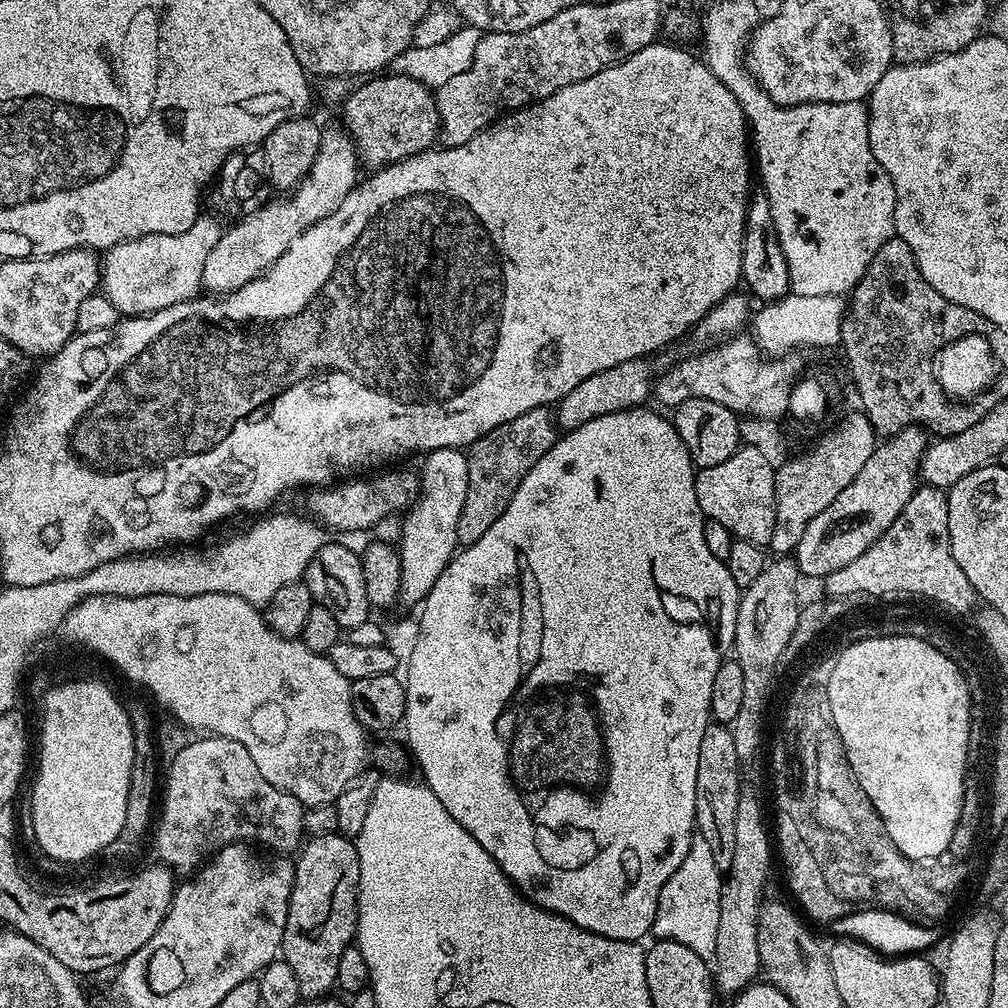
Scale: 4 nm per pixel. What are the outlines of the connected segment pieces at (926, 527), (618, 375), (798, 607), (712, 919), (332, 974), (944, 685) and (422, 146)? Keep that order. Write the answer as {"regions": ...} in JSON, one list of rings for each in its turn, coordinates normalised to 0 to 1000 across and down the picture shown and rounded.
{"regions":[[[[922,482],[910,483],[895,510],[887,514],[879,530],[875,530],[859,550],[851,550],[843,562],[835,562],[835,565],[827,565],[816,572],[815,579],[822,592],[851,590],[853,585],[875,590],[906,587],[903,588],[906,592],[920,593],[926,600],[934,599],[944,607],[961,608],[970,599],[962,573],[958,573],[950,558],[946,558],[940,525],[939,491],[934,485]]],[[[639,355],[622,357],[605,367],[585,371],[585,375],[577,375],[577,379],[573,379],[573,383],[565,387],[565,391],[562,391],[550,402],[550,420],[553,426],[567,429],[589,415],[597,415],[606,409],[620,409],[622,405],[636,404],[642,398],[639,396],[646,394],[649,389],[649,368],[647,369],[643,359]]],[[[786,554],[766,555],[759,559],[748,581],[737,584],[728,621],[728,653],[736,661],[737,678],[736,701],[732,704],[732,712],[728,712],[724,719],[728,728],[728,744],[732,744],[732,750],[745,750],[749,746],[754,706],[757,706],[766,660],[770,652],[775,651],[788,625],[796,619],[796,594],[790,584],[796,576],[794,563]]],[[[693,827],[688,828],[683,841],[683,846],[677,851],[677,855],[669,863],[667,869],[657,879],[657,887],[653,891],[653,903],[647,916],[646,928],[651,933],[668,933],[677,935],[677,938],[685,938],[688,946],[692,946],[700,953],[705,953],[710,946],[710,936],[712,935],[712,899],[714,898],[714,879],[716,876],[716,865],[710,862],[711,846],[700,839],[700,831]]],[[[333,825],[309,830],[297,842],[292,860],[294,866],[284,907],[280,951],[286,955],[288,962],[292,962],[292,970],[296,970],[299,989],[303,992],[316,992],[324,989],[328,985],[325,983],[333,980],[335,950],[339,950],[339,942],[347,939],[353,928],[353,886],[357,875],[353,838],[346,830],[338,829]]],[[[885,631],[881,637],[870,637],[869,639],[853,639],[853,644],[840,647],[837,655],[829,663],[829,671],[826,671],[821,686],[823,687],[824,707],[827,710],[827,720],[837,737],[838,748],[847,768],[849,775],[853,778],[853,784],[863,793],[867,804],[872,808],[879,819],[879,827],[887,835],[887,839],[893,845],[898,854],[924,849],[937,849],[942,839],[942,833],[946,828],[948,816],[952,812],[955,798],[956,773],[950,769],[956,759],[956,725],[958,725],[958,712],[966,706],[966,694],[960,691],[961,676],[954,673],[951,661],[944,658],[942,652],[933,648],[919,636],[911,632]]],[[[377,73],[372,77],[362,78],[360,82],[362,83],[358,87],[350,86],[339,103],[341,123],[345,126],[343,131],[360,166],[362,163],[365,169],[384,167],[385,164],[395,163],[398,159],[415,154],[416,151],[424,151],[434,142],[437,118],[430,88],[411,77],[392,73]]]]}

